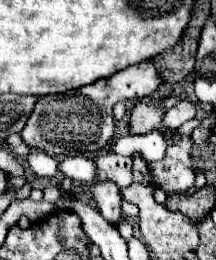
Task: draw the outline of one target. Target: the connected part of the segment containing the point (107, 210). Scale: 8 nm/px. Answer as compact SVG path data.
M106 181L106 183L94 183L94 185L90 185L90 191L94 195L96 207L102 213L102 217L110 225L118 227L120 221L124 219L121 209L122 195L118 191L118 187L112 181Z

